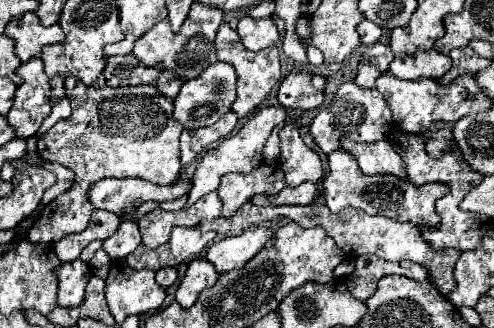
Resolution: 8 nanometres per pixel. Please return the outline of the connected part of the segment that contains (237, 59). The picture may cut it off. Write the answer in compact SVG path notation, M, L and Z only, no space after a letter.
M223 22L217 32L215 39L217 50L217 58L221 62L227 62L235 68L237 72L237 98L231 106L231 110L237 114L237 118L245 118L251 112L255 112L255 108L261 106L261 102L267 98L267 94L271 92L271 88L279 82L281 78L281 66L279 66L279 48L265 48L263 52L251 52L247 50L237 32L231 30L228 23Z

